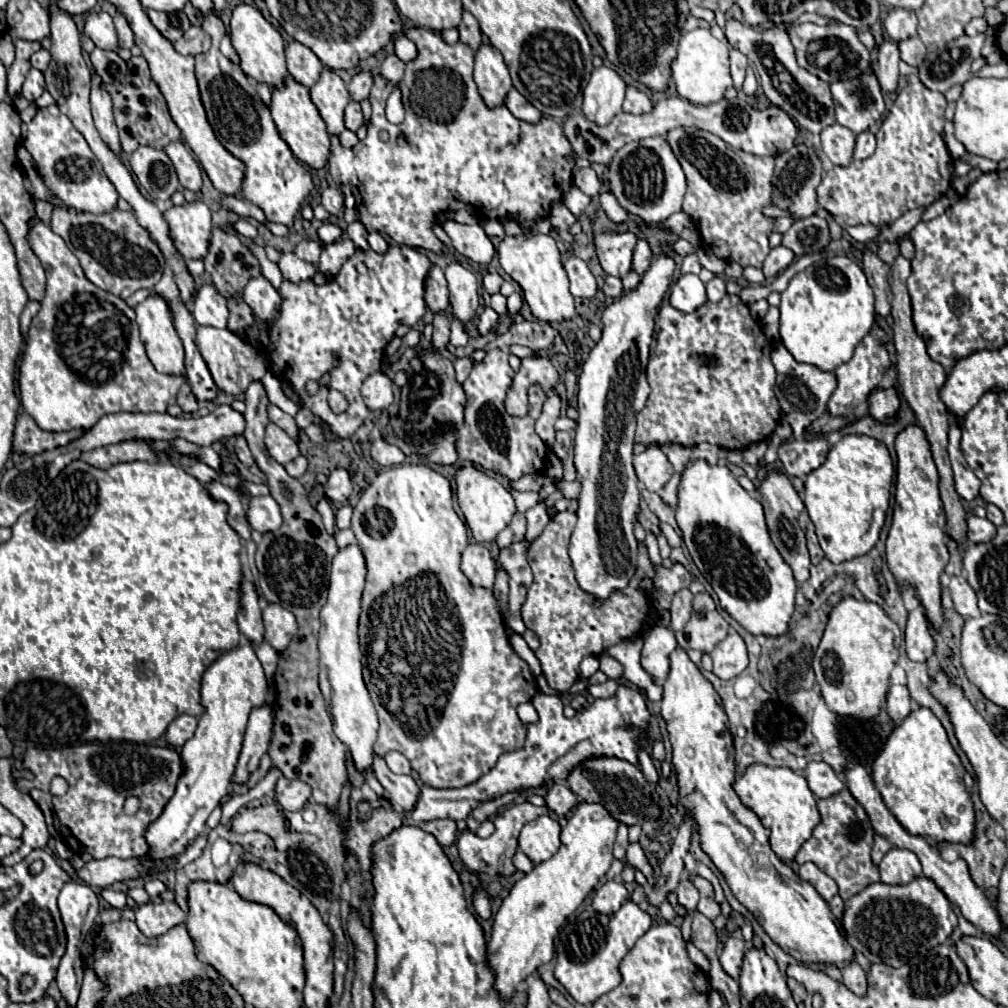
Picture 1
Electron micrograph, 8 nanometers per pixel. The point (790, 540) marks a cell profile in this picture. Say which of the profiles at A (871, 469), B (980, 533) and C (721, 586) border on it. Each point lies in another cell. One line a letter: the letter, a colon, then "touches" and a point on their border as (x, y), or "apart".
A: touches (803, 501)
B: apart
C: touches (773, 542)

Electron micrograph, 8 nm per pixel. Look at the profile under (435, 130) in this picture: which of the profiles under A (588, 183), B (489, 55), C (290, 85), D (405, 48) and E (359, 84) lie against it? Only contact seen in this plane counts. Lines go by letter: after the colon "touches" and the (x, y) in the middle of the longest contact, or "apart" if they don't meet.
A: touches (572, 174)
B: touches (478, 88)
C: touches (330, 149)
D: touches (413, 44)
E: touches (371, 85)

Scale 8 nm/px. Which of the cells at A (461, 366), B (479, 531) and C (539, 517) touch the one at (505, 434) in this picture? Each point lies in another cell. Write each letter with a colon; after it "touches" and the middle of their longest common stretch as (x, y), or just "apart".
A: touches (468, 374)
B: touches (477, 467)
C: apart

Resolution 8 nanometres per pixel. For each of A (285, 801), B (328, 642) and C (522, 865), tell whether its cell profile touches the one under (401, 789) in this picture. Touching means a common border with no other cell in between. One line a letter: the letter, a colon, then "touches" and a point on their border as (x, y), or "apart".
A: apart
B: touches (372, 761)
C: apart

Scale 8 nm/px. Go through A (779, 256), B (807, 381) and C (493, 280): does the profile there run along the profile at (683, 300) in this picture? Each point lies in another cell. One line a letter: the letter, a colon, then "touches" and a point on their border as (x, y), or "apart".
A: apart
B: apart
C: apart

